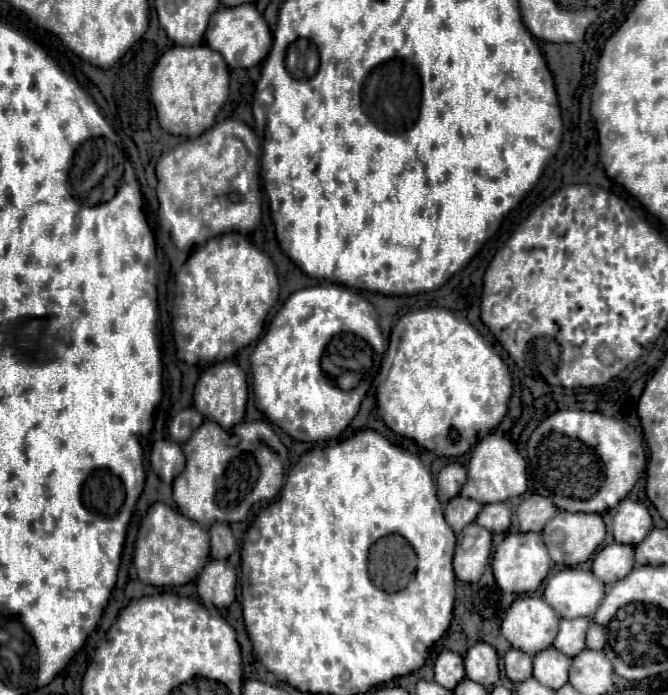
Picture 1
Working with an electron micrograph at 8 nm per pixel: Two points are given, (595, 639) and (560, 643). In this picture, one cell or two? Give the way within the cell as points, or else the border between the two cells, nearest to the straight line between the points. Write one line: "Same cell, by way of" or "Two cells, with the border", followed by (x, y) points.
Two cells, with the border (587, 648), (586, 635), (592, 621)

